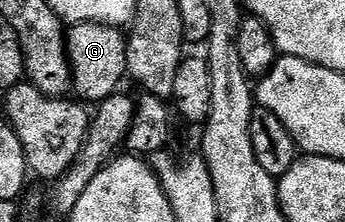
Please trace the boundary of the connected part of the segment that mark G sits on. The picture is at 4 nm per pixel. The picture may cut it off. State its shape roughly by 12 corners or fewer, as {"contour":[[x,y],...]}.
{"contour":[[76,23],[66,52],[79,100],[97,105],[127,78],[127,36]]}

